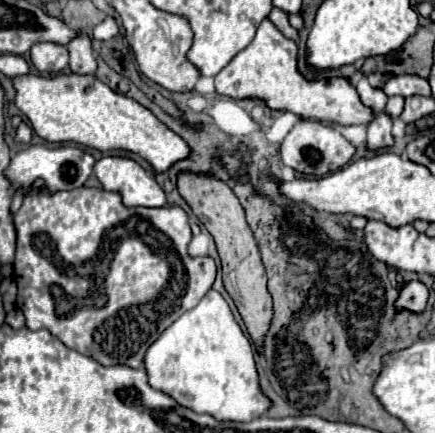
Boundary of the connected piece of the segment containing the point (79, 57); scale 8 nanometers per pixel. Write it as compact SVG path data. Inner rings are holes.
M77 30L77 36L69 40L67 50L71 54L71 60L69 60L71 72L75 72L75 74L95 74L97 62L95 62L95 56L93 56L91 38L85 32Z

